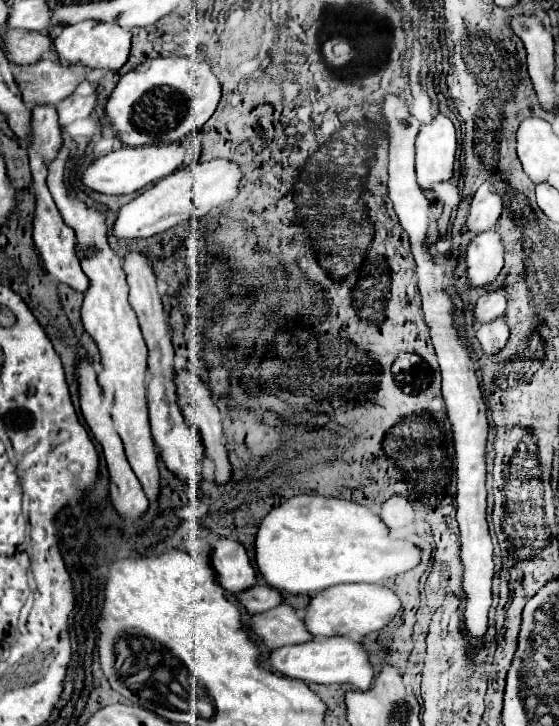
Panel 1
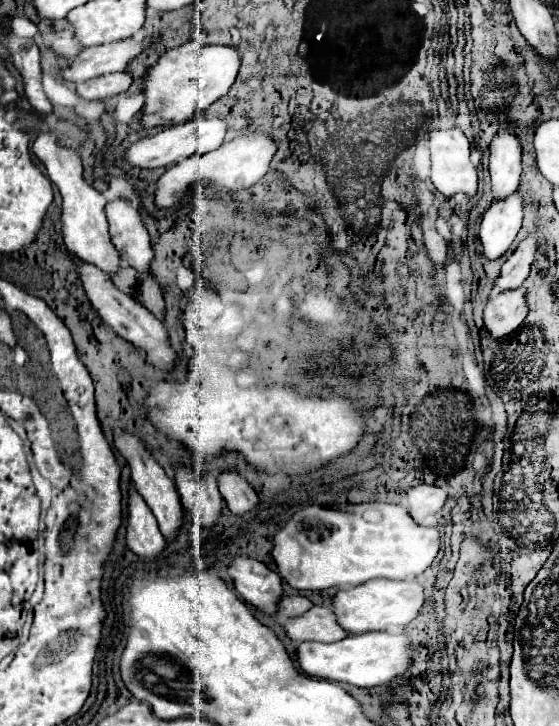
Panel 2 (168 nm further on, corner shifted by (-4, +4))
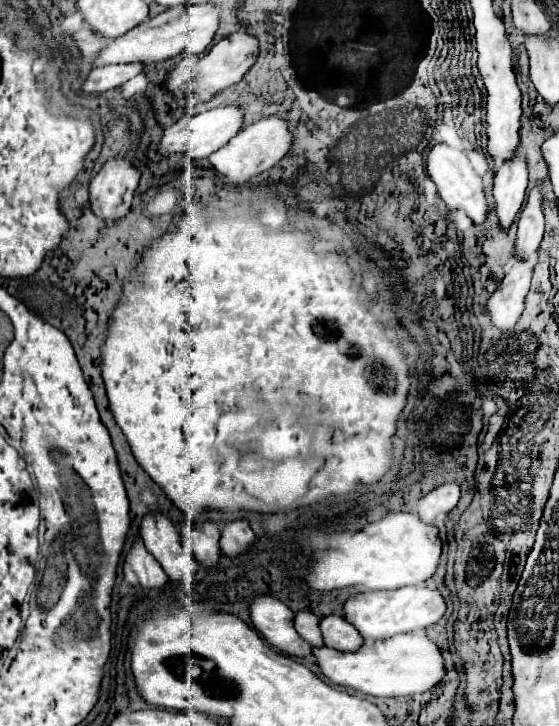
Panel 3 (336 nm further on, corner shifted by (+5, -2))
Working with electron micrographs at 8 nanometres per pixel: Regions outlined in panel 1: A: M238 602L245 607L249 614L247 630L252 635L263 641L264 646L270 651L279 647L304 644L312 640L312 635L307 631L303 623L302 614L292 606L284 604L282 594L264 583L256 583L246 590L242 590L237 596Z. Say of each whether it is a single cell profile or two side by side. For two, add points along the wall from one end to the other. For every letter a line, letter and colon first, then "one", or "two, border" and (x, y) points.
A: two, border (282, 603), (265, 610), (249, 615)

